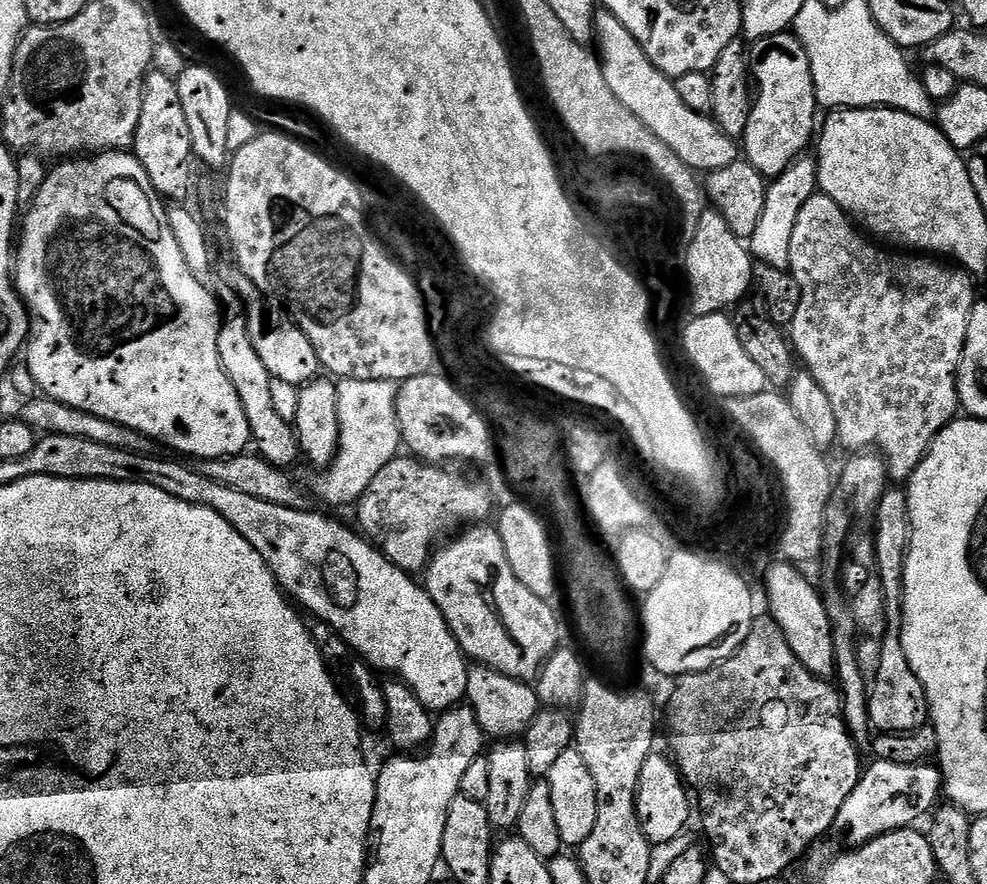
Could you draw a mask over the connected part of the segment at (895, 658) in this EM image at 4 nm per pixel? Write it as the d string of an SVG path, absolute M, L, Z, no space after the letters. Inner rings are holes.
M885 631L884 645L880 648L880 665L876 668L876 677L871 677L868 689L868 717L877 733L913 732L929 723L928 699L922 682L910 670L906 654L902 650L899 631Z

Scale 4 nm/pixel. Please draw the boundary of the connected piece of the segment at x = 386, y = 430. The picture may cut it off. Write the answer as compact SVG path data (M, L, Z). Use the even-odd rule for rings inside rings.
M340 380L336 384L338 394L338 418L340 419L340 448L327 469L319 473L320 481L316 492L328 504L355 505L360 495L374 482L374 474L386 466L386 462L396 459L402 448L398 414L396 413L396 394L398 388L390 380Z

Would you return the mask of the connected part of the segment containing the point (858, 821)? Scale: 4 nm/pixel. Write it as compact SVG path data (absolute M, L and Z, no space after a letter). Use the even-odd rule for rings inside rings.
M878 759L871 763L861 771L858 786L850 790L850 798L846 798L842 810L838 810L834 832L848 846L869 844L887 832L913 827L915 820L923 821L937 807L942 796L944 778L935 763L898 764Z

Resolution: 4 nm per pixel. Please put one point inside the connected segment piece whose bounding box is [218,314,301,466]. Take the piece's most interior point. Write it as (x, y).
(275, 440)

